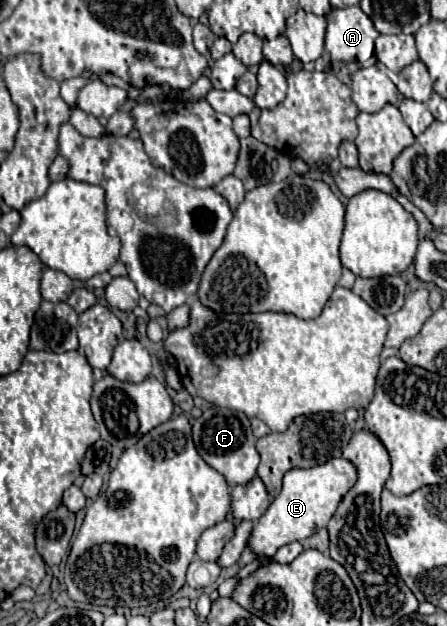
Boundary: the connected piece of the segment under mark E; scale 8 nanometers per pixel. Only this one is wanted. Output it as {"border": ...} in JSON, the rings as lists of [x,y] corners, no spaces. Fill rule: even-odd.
{"border":[[[332,458],[314,468],[292,468],[284,474],[284,484],[280,494],[272,500],[264,516],[254,524],[250,546],[258,556],[274,556],[280,546],[286,546],[294,540],[302,542],[320,528],[326,528],[334,516],[344,494],[356,484],[358,474],[356,466],[346,458]]]}

